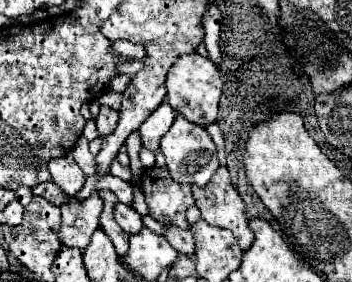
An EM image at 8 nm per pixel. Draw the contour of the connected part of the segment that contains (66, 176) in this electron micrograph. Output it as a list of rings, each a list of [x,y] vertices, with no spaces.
[[[64,155],[64,157],[52,159],[48,163],[48,171],[52,175],[52,181],[58,187],[62,187],[62,191],[68,193],[70,197],[74,197],[82,189],[82,185],[84,185],[84,173],[76,165],[72,155]]]

